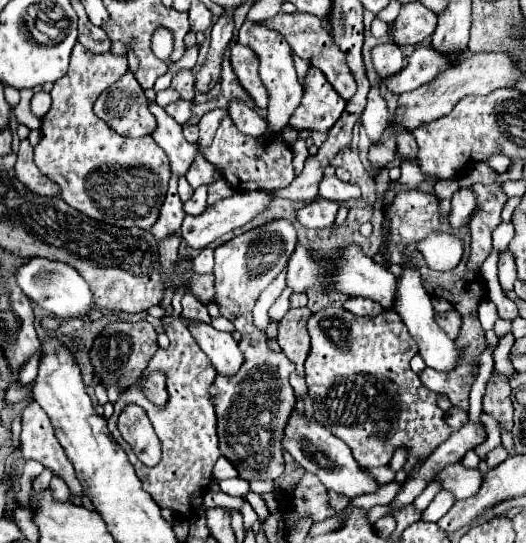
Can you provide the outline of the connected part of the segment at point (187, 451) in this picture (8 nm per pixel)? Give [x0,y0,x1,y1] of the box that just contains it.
[108,321,220,509]

